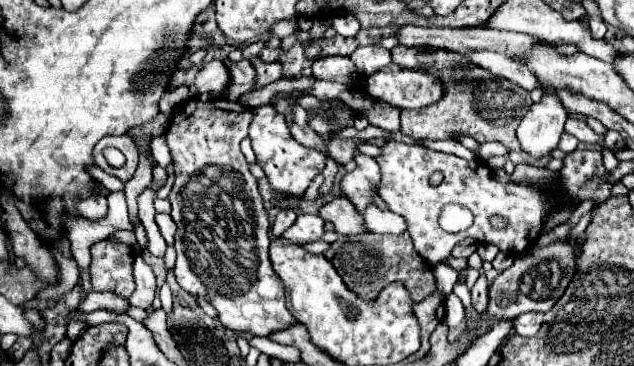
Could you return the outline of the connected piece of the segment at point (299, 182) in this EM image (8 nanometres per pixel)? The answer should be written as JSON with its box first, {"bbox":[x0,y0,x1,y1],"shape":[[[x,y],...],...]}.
{"bbox":[250,104,326,196],"shape":[[[270,104],[256,108],[256,118],[252,120],[252,126],[250,126],[250,140],[252,140],[252,148],[258,164],[266,172],[270,186],[278,192],[302,196],[304,190],[310,186],[312,178],[324,168],[326,154],[300,146],[288,132],[286,120],[280,118],[280,114],[274,114]]]}

